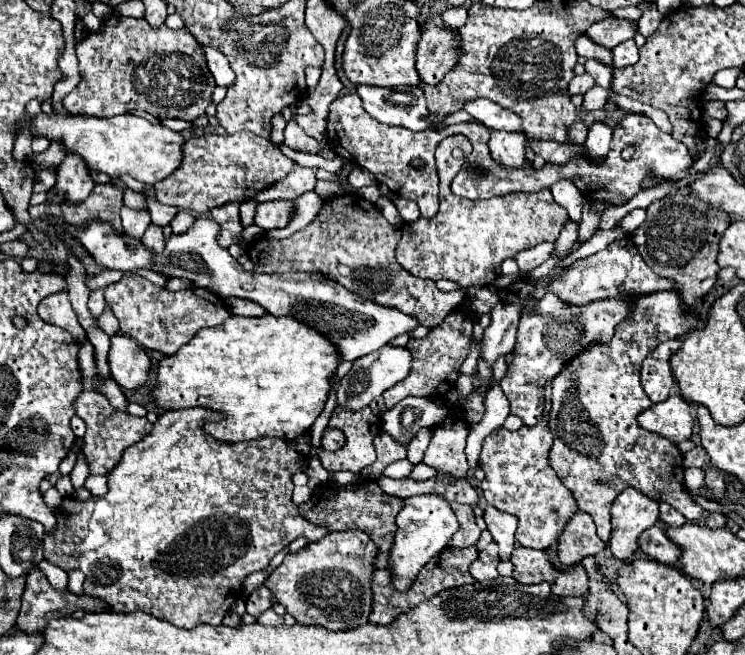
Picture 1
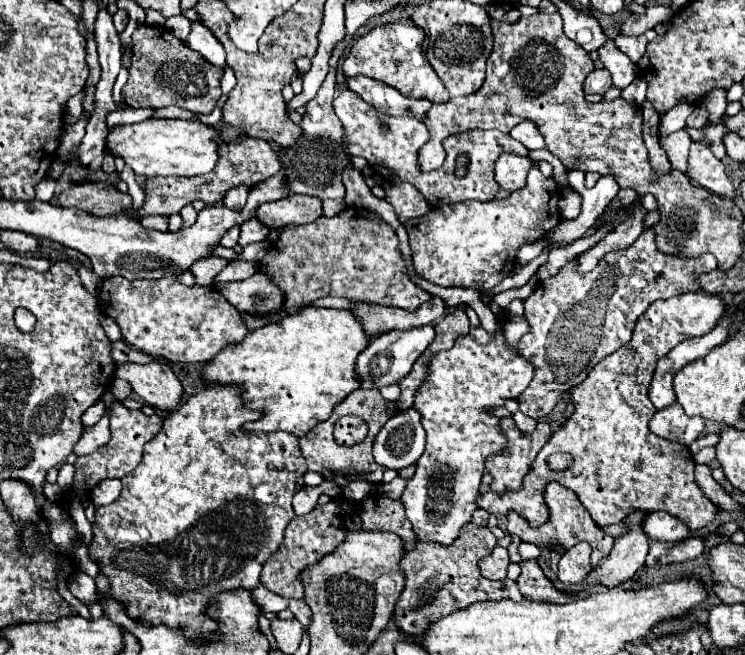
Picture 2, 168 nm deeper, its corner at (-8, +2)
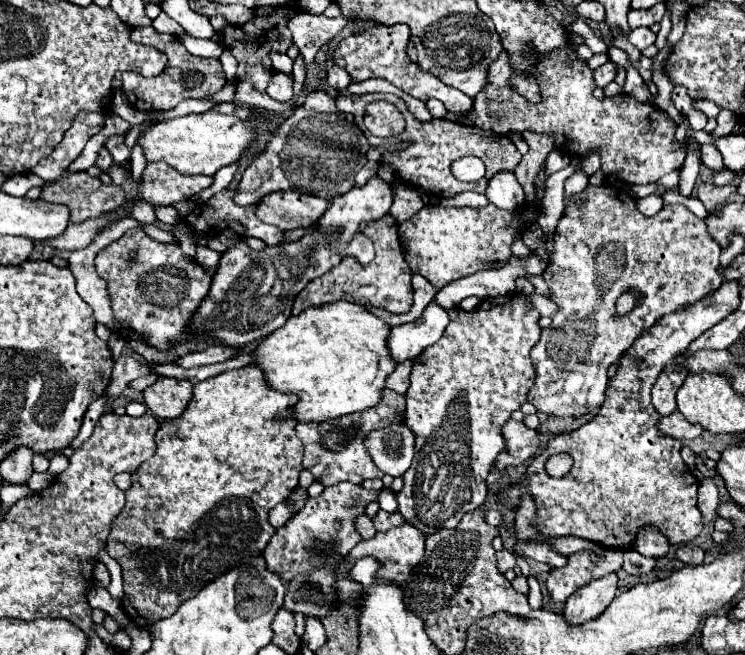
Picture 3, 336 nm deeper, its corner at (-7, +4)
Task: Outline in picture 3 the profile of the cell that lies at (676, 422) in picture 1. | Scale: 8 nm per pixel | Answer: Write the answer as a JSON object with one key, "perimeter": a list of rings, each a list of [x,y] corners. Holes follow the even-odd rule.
{"perimeter":[[[673,412],[671,416],[661,418],[659,420],[659,430],[665,436],[671,436],[675,440],[693,440],[703,432],[703,428],[699,428],[697,424],[693,426],[691,422],[687,422],[681,412]]]}

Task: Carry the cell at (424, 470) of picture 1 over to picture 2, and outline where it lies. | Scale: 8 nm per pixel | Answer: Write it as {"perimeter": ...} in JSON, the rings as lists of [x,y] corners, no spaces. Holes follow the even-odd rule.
{"perimeter":[[[398,476],[398,478],[394,478],[390,484],[384,484],[380,490],[382,490],[386,496],[390,496],[390,498],[400,498],[402,492],[404,492],[404,488],[406,488],[406,484],[408,484],[408,478]]]}

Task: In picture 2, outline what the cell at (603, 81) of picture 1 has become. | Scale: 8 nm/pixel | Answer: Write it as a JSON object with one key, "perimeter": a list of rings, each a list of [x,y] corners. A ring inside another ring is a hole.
{"perimeter":[[[612,40],[598,48],[598,54],[604,68],[612,74],[612,82],[616,88],[622,90],[636,78],[636,64],[630,62],[630,58],[624,52],[616,50],[616,44]]]}

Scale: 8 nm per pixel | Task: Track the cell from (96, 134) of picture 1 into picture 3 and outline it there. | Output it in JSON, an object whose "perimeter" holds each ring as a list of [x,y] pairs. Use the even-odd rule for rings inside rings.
{"perimeter":[[[209,110],[205,114],[187,114],[161,122],[143,134],[139,138],[139,144],[143,146],[143,154],[149,162],[163,160],[183,174],[215,176],[215,172],[223,166],[235,164],[243,156],[243,152],[249,150],[255,136],[257,130],[247,120]]]}

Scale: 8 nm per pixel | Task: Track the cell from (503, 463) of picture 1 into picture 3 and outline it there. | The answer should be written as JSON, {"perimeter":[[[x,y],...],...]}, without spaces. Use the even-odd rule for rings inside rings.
{"perimeter":[[[509,420],[503,426],[503,438],[505,438],[505,450],[497,456],[495,462],[499,470],[509,466],[521,466],[525,460],[531,458],[531,454],[539,450],[541,444],[537,430],[531,430],[517,420]]]}

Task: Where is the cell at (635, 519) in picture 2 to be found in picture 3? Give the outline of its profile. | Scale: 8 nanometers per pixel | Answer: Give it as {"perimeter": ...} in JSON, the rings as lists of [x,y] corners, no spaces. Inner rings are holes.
{"perimeter":[[[615,574],[593,580],[591,584],[579,588],[579,592],[575,592],[575,596],[571,596],[565,602],[565,608],[563,608],[565,622],[569,626],[579,626],[589,620],[595,620],[611,604],[611,600],[615,598],[615,590],[617,590]]]}

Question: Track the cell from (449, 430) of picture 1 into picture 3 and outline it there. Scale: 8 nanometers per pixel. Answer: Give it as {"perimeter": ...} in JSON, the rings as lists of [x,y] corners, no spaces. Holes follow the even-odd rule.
{"perimeter":[[[507,294],[507,296],[497,296],[497,298],[487,298],[487,300],[481,300],[479,308],[471,310],[471,312],[465,312],[461,308],[451,308],[449,310],[449,326],[445,328],[443,336],[429,348],[425,348],[425,352],[419,356],[421,360],[413,366],[413,372],[411,372],[411,386],[407,390],[407,410],[405,410],[405,424],[407,428],[413,432],[415,436],[415,456],[413,456],[413,464],[411,468],[405,472],[403,480],[405,480],[405,486],[403,490],[397,494],[397,502],[399,502],[399,512],[403,514],[403,518],[407,522],[411,522],[415,528],[419,528],[423,534],[433,534],[437,532],[439,528],[453,528],[455,524],[459,524],[461,516],[465,512],[471,512],[475,508],[479,508],[483,502],[485,502],[485,496],[487,496],[487,474],[491,472],[493,468],[493,462],[497,458],[499,452],[503,452],[503,436],[501,436],[501,428],[503,424],[511,418],[511,414],[515,410],[521,408],[521,404],[527,402],[527,392],[531,390],[531,386],[535,384],[535,368],[533,368],[533,362],[531,362],[531,354],[529,350],[539,342],[539,336],[541,336],[541,328],[539,328],[539,318],[541,314],[527,304],[527,298],[523,294]]]}

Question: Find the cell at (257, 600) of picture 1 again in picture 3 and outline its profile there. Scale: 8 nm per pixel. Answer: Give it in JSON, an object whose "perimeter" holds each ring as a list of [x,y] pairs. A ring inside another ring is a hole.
{"perimeter":[[[341,482],[341,484],[325,488],[321,496],[307,500],[305,508],[295,518],[291,518],[281,530],[277,530],[273,540],[269,540],[269,544],[263,552],[269,570],[279,572],[285,582],[299,576],[301,572],[307,574],[311,568],[315,568],[315,564],[325,562],[325,556],[315,556],[309,552],[309,546],[313,542],[321,542],[321,544],[335,542],[339,546],[339,552],[343,556],[347,556],[351,552],[351,548],[361,540],[355,520],[361,514],[365,514],[367,504],[371,504],[371,502],[377,502],[377,492],[365,490],[363,486],[357,486],[351,482]]]}

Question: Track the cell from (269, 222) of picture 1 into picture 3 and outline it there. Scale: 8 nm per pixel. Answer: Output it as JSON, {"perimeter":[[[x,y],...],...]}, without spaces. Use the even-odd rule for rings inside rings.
{"perimeter":[[[273,192],[263,196],[257,206],[259,220],[281,230],[313,226],[327,210],[327,200],[301,192]]]}

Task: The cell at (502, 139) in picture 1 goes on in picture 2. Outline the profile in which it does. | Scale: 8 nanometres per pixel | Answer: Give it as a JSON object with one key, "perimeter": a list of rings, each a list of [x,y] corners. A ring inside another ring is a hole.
{"perimeter":[[[512,152],[502,154],[496,160],[496,180],[504,190],[520,190],[526,184],[526,176],[532,168],[530,156],[518,156]]]}

